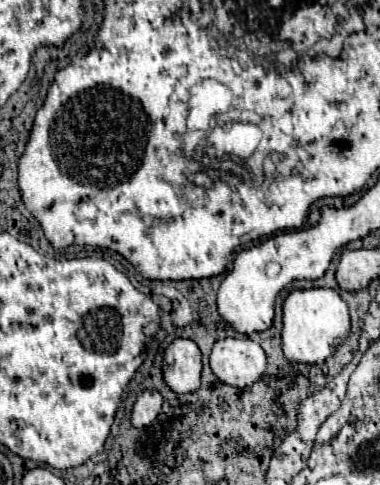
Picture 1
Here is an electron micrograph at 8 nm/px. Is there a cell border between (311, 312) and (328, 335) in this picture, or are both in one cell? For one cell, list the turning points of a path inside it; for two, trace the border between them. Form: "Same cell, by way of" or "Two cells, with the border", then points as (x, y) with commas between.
Same cell, by way of (320, 321)

